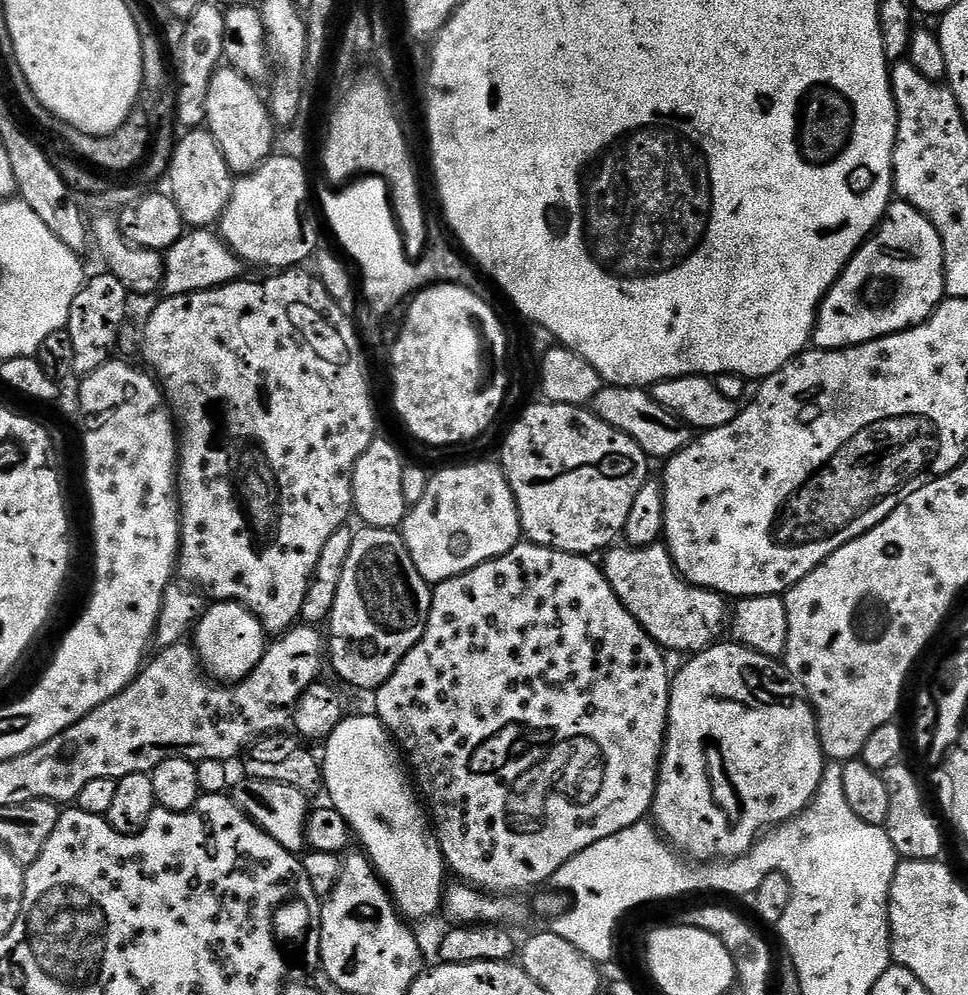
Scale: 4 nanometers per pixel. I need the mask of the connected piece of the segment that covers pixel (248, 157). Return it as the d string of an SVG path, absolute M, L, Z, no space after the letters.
M221 66L210 82L210 94L206 98L207 131L222 150L233 174L247 174L261 167L273 155L278 144L278 128L268 111L265 97L253 81L247 80L238 70Z

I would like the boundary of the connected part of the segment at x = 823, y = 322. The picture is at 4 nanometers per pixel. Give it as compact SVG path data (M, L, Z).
M902 199L888 205L884 219L875 232L860 245L844 267L843 274L820 304L816 314L816 329L812 332L812 344L817 349L853 348L895 332L905 332L932 317L939 304L946 299L944 291L944 247L942 238L933 224L918 209Z

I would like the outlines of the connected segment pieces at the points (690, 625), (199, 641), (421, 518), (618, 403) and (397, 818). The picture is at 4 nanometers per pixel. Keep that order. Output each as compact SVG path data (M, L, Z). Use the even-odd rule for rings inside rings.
M663 543L645 548L613 546L603 553L604 577L626 610L661 649L695 654L712 647L725 635L730 604L718 592L689 584L676 568ZM604 559L604 560L603 560ZM669 648L669 649L668 649Z
M222 600L207 607L196 623L195 636L194 647L203 671L224 686L246 679L256 669L258 662L262 662L270 643L269 633L264 631L264 621L236 600Z
M492 462L433 471L422 502L411 505L405 515L402 535L418 574L430 586L506 554L521 543L522 533L516 499L503 468Z
M601 387L600 393L592 399L590 408L599 420L634 438L634 442L638 442L638 446L650 458L667 458L681 452L694 438L694 430L686 421L666 410L643 388Z
M375 714L369 716L345 715L344 721L330 734L323 745L323 791L328 791L331 807L346 818L355 839L363 849L377 876L384 882L401 917L424 920L441 911L444 902L446 865L435 831L430 830L430 816L414 787L413 777L402 759L402 753L386 726Z

